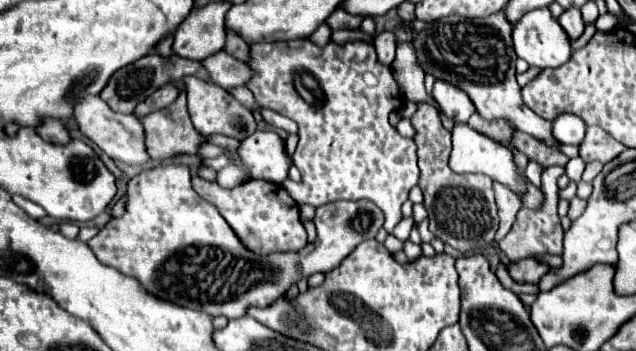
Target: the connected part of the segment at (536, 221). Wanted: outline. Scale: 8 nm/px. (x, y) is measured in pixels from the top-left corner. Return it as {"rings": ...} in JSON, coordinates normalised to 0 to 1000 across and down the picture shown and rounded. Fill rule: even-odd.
{"rings":[[[862,473],[852,490],[852,547],[858,558],[855,587],[849,598],[830,598],[821,593],[814,604],[814,627],[805,644],[805,655],[783,689],[789,724],[799,735],[799,746],[814,746],[824,735],[843,735],[843,729],[855,729],[855,724],[874,724],[884,729],[884,684],[887,684],[887,650],[881,638],[874,587],[877,587],[877,507],[887,496],[884,473]]]}

